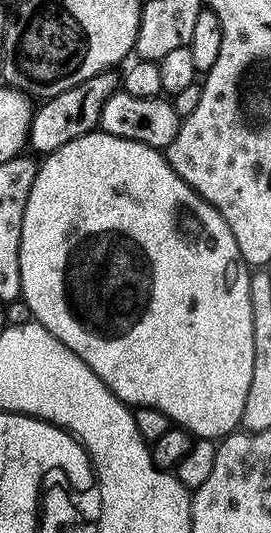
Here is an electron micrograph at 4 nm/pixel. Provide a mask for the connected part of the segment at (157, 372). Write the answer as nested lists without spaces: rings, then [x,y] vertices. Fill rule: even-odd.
[[[95,130],[60,146],[54,152],[45,157],[46,161],[41,161],[38,173],[34,179],[32,190],[28,194],[28,206],[24,206],[24,222],[22,223],[22,233],[20,234],[20,286],[22,287],[21,299],[26,300],[30,307],[30,312],[37,323],[46,327],[72,354],[76,354],[82,361],[94,371],[104,382],[104,386],[116,394],[127,406],[137,406],[139,408],[155,408],[165,414],[175,425],[187,428],[194,438],[225,438],[241,425],[244,414],[244,398],[248,398],[248,386],[252,386],[252,362],[254,361],[254,327],[252,326],[252,302],[250,301],[250,278],[251,269],[243,260],[240,250],[236,246],[236,238],[232,238],[232,230],[224,222],[224,218],[219,214],[206,199],[198,192],[188,187],[183,180],[174,173],[165,155],[159,149],[152,146],[144,146],[140,142],[132,142],[128,138],[116,138],[112,134]]]

